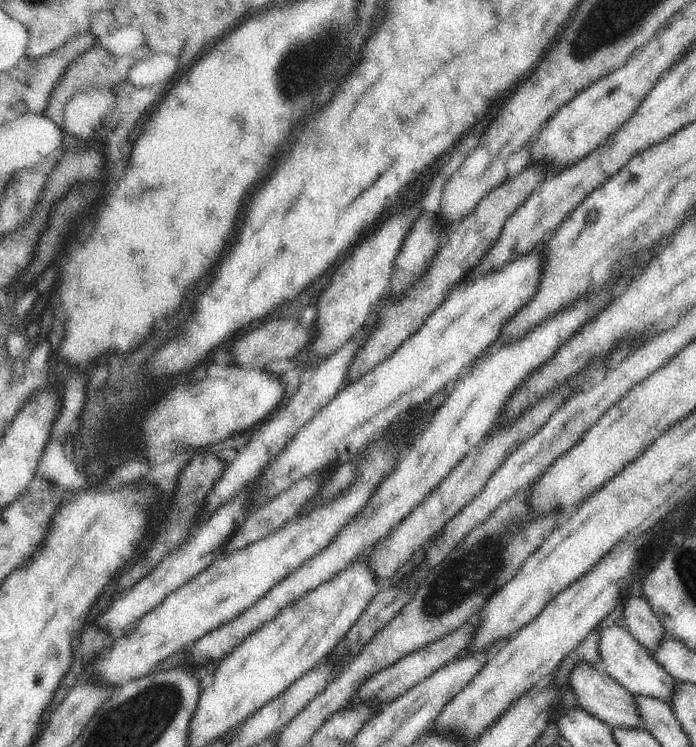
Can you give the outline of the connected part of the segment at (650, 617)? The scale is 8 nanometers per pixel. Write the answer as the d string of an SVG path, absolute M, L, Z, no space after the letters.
M626 594L623 601L623 621L630 628L632 636L646 646L646 650L654 656L656 648L664 640L665 628L652 612L646 598Z

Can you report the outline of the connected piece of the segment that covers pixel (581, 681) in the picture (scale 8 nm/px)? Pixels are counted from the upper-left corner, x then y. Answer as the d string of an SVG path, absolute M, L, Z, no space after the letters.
M599 658L597 666L580 661L576 663L569 675L569 686L572 692L577 696L577 704L582 709L590 712L592 716L600 718L610 728L643 728L640 720L640 712L636 706L636 700L624 688L618 684L615 678L612 678L605 671L605 664L602 658Z

